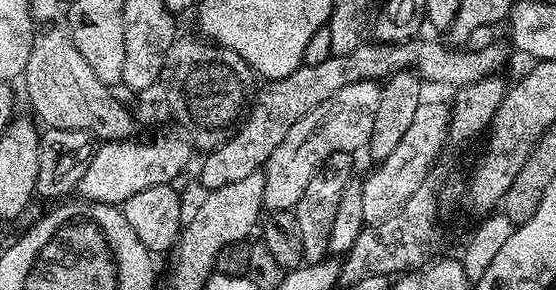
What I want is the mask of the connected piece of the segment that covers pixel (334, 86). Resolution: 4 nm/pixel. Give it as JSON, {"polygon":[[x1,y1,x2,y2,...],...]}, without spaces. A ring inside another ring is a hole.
{"polygon":[[425,36,408,39,407,42,377,42,369,40,362,43,354,52,333,54,331,58,322,60,322,64,301,66,290,76,271,79,259,87,248,117,244,119,236,134,226,140,216,150,209,150,203,155,204,163,200,166,200,182,205,191,226,188,226,184,234,184,237,180,246,180,246,176,257,173,270,160,270,152,282,144,286,132,306,116,322,100,330,100,334,92,342,92,342,88,350,88,350,84,387,80,393,74,415,72,425,83,437,82,440,86,459,88,469,86,483,78,491,78,504,66,508,58,509,47,497,44,490,48,482,48,482,52,474,52,467,48,451,50,440,42,431,42]]}

